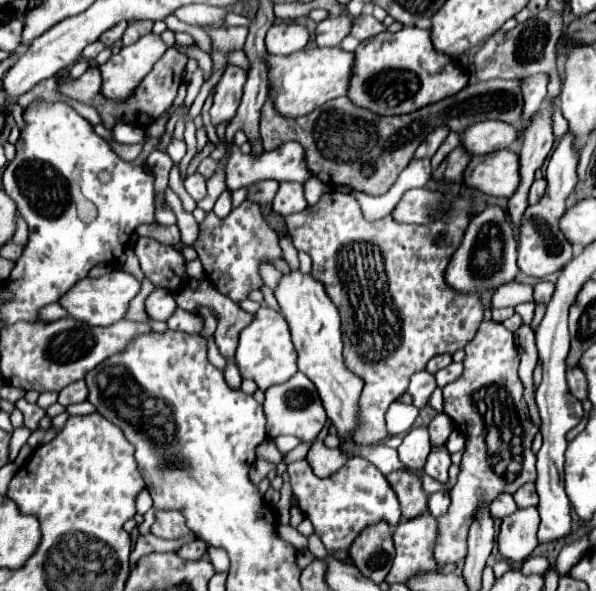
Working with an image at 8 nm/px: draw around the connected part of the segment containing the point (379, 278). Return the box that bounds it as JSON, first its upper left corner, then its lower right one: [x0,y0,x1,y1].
[285,191,483,445]

